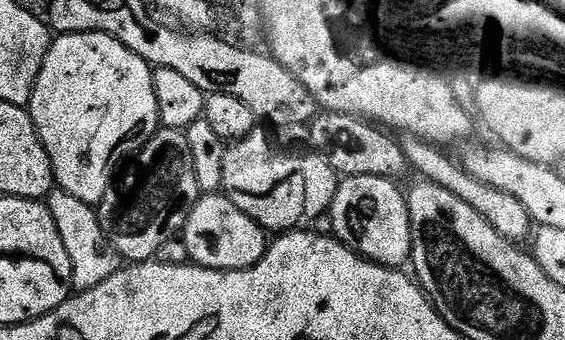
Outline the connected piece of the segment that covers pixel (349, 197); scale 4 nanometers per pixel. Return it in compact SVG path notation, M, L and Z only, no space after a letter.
M388 176L345 177L338 188L338 196L334 196L334 204L331 208L333 235L343 246L348 246L363 258L377 262L379 266L400 268L412 257L412 233L405 191L403 189L400 191L391 181L395 182Z

